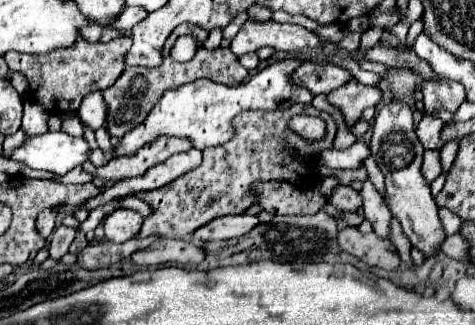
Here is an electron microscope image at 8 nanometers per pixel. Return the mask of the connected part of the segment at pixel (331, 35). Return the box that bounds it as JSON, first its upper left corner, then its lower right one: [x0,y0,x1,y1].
[315,24,347,42]

